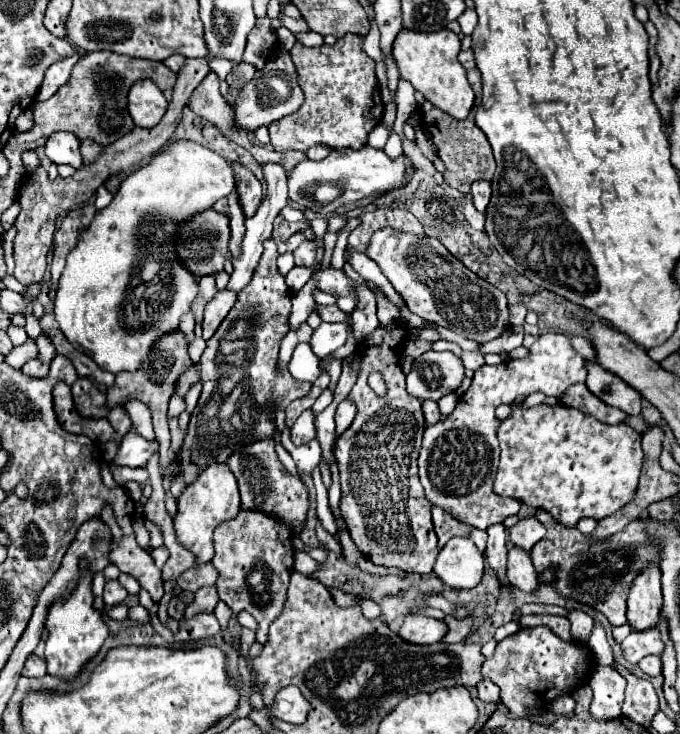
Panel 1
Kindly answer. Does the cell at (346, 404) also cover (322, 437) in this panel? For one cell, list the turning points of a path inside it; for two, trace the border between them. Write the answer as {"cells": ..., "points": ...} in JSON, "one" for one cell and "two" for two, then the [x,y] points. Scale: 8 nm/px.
{"cells":"two","points":[[335,411],[335,443]]}

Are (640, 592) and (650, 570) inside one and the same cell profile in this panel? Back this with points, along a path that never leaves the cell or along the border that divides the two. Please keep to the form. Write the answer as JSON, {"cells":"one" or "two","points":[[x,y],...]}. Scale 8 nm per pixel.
{"cells":"one","points":[[641,584]]}

